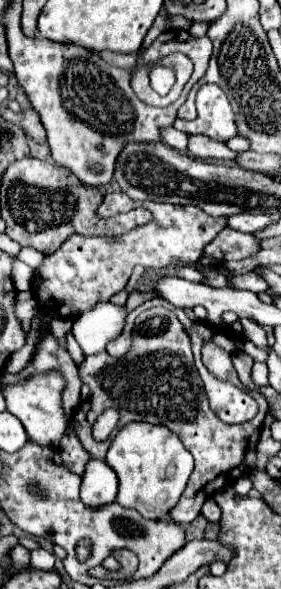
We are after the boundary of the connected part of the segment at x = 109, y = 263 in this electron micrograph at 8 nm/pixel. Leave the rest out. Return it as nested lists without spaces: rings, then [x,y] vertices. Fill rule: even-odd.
[[[121,192],[105,194],[105,200],[99,206],[97,214],[108,218],[137,206],[143,206],[153,212],[153,220],[149,224],[143,224],[115,238],[71,236],[35,270],[33,292],[37,294],[43,288],[43,292],[51,296],[51,304],[55,306],[53,314],[63,318],[75,318],[83,310],[91,308],[95,300],[109,300],[113,294],[121,292],[127,286],[135,264],[141,264],[145,268],[167,268],[173,262],[197,262],[203,256],[205,246],[211,244],[211,240],[225,228],[225,218],[211,218],[197,206],[171,206],[157,202],[139,204]]]

